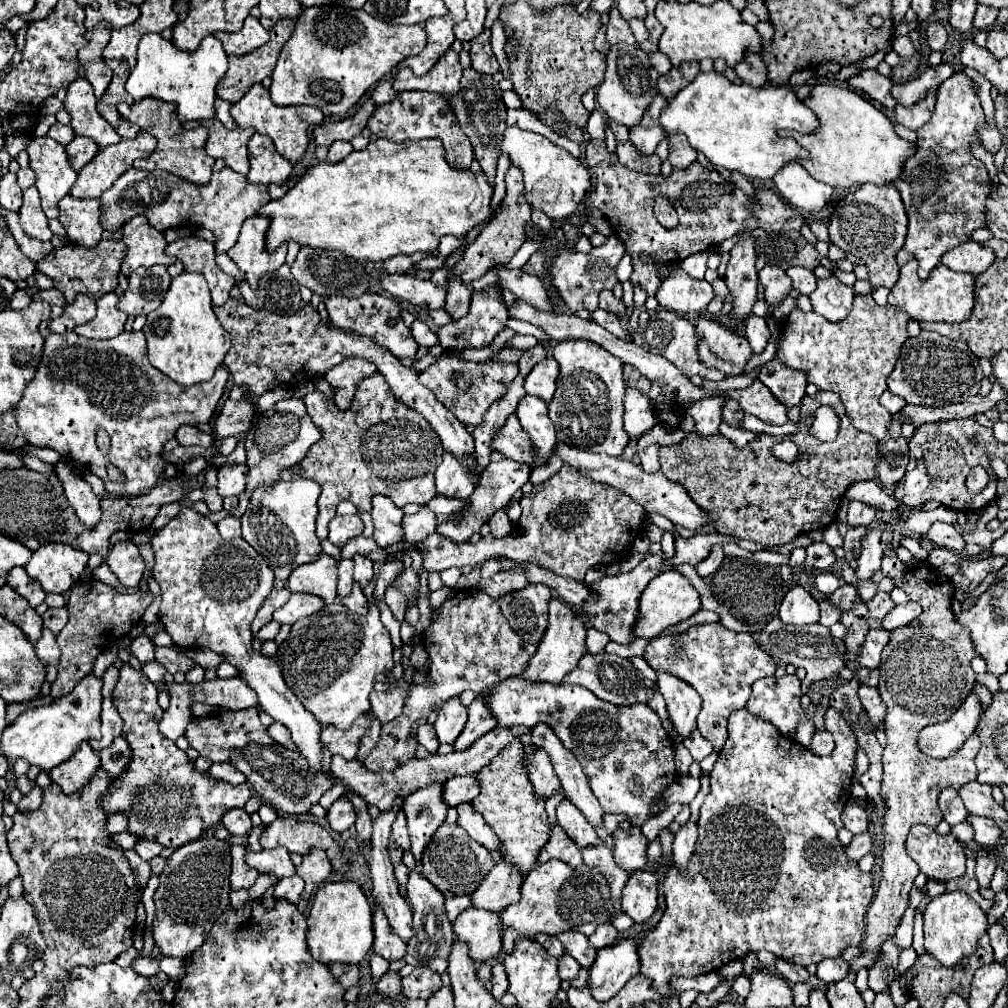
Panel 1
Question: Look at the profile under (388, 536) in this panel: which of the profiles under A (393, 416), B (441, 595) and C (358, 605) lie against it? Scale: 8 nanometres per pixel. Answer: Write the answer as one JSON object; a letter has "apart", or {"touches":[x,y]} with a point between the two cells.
{"A":{"touches":[386,497]},"B":"apart","C":"apart"}

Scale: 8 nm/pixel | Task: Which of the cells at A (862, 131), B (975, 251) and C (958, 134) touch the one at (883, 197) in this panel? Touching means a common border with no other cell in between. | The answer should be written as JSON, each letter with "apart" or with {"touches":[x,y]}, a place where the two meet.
{"A":{"touches":[870,184]},"B":"apart","C":{"touches":[905,212]}}

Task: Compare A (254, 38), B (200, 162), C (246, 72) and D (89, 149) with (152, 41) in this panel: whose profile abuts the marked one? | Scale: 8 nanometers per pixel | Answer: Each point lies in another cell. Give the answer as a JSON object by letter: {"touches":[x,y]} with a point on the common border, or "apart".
{"A":{"touches":[222,44]},"B":{"touches":[151,97]},"C":{"touches":[222,76]},"D":"apart"}

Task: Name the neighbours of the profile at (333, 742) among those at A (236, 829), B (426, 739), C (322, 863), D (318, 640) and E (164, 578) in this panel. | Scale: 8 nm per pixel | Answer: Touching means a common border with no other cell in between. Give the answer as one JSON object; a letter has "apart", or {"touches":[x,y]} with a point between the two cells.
{"A":"apart","B":"apart","C":"apart","D":{"touches":[346,728]},"E":{"touches":[319,736]}}

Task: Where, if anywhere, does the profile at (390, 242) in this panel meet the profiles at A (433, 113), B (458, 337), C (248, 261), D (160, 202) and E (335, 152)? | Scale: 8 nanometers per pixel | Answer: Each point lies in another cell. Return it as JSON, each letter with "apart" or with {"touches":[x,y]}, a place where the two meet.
{"A":{"touches":[427,139]},"B":"apart","C":{"touches":[265,235]},"D":{"touches":[262,206]},"E":{"touches":[341,159]}}

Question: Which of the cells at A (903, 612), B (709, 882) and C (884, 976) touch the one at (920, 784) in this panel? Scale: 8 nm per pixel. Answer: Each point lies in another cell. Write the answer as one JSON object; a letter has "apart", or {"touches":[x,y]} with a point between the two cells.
{"A":{"touches":[920,607]},"B":{"touches":[865,919]},"C":{"touches":[880,952]}}

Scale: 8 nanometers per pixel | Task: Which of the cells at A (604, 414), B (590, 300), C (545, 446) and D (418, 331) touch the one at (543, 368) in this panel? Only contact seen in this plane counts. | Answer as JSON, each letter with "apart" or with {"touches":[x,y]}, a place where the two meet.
{"A":{"touches":[557,375]},"B":"apart","C":{"touches":[538,397]},"D":"apart"}

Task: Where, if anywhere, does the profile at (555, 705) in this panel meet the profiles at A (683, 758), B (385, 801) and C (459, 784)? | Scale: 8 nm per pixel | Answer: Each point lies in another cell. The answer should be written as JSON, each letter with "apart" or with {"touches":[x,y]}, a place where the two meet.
{"A":{"touches":[674,761]},"B":{"touches":[514,725]},"C":"apart"}

